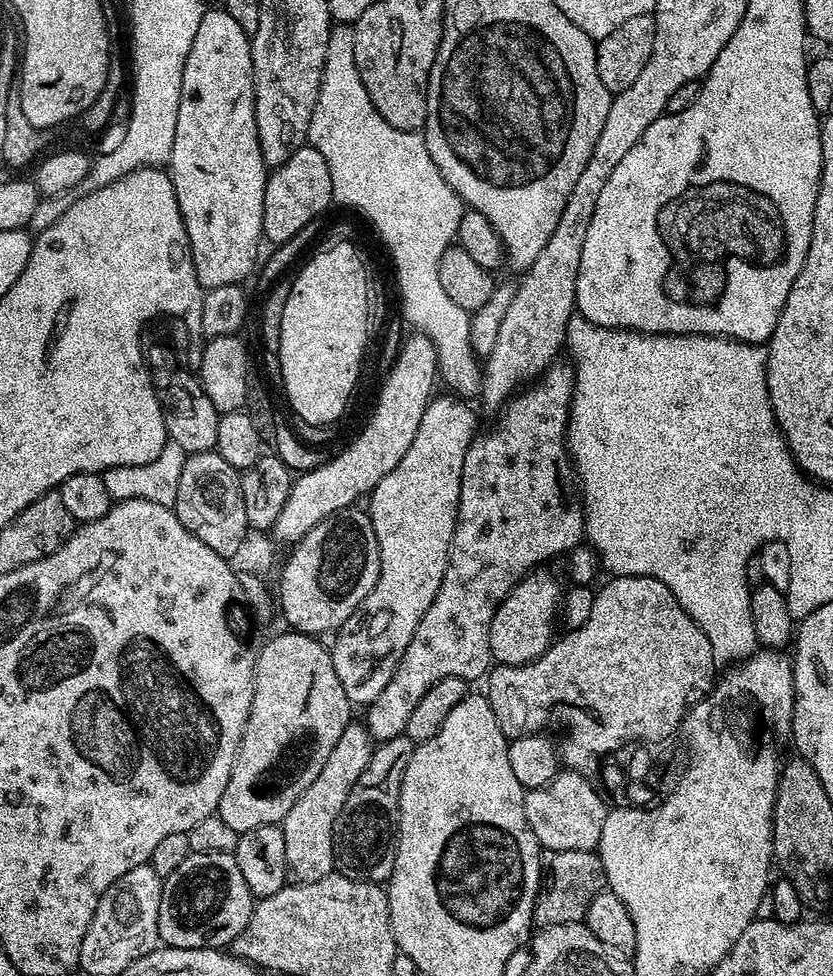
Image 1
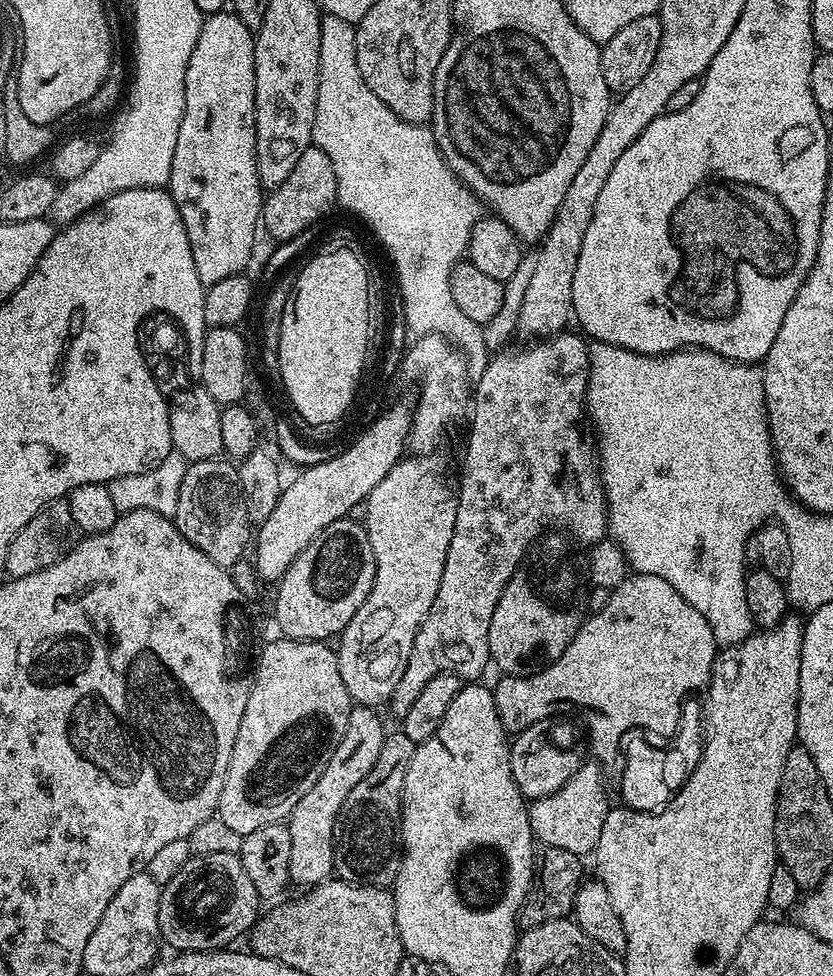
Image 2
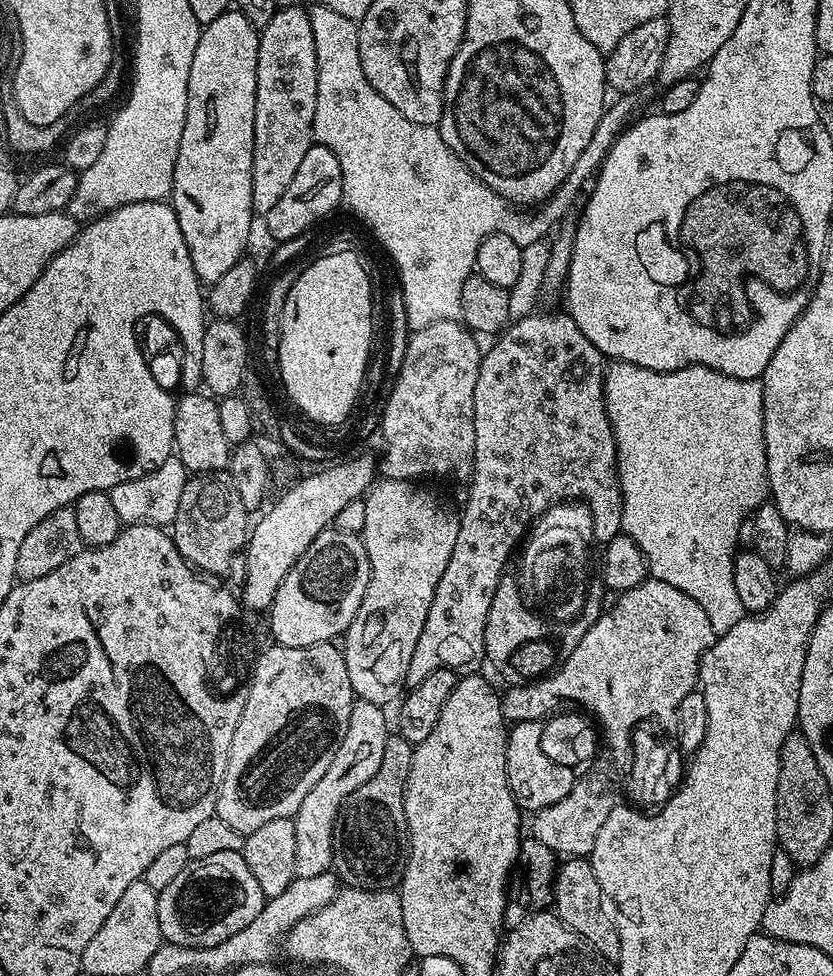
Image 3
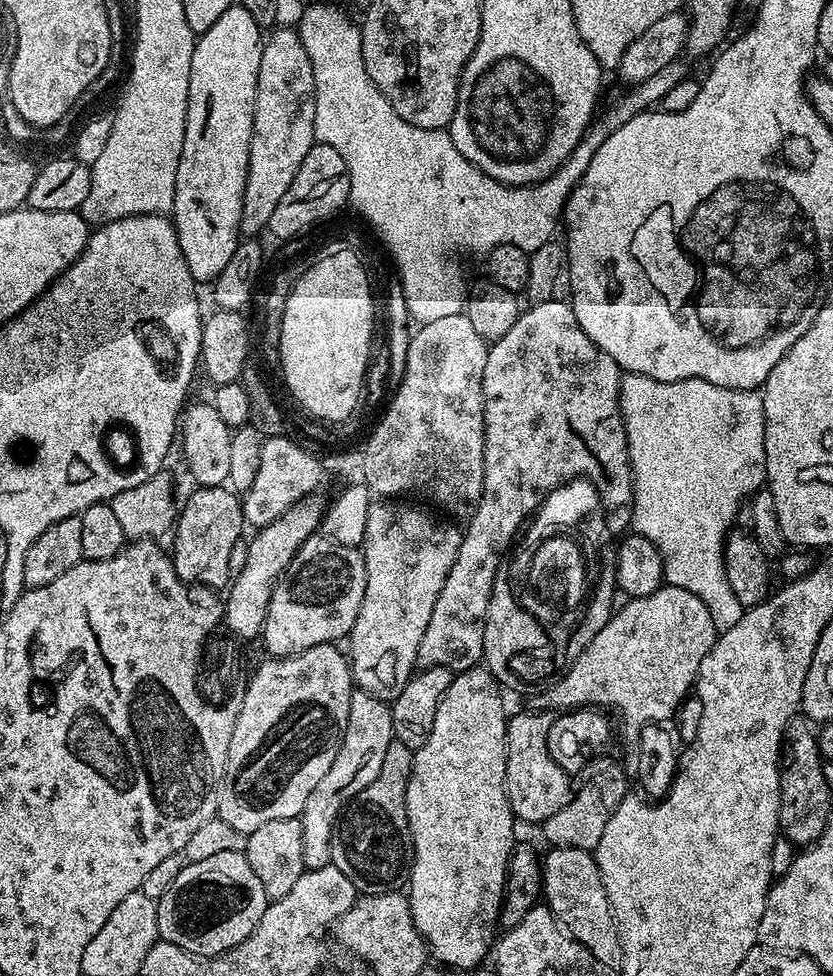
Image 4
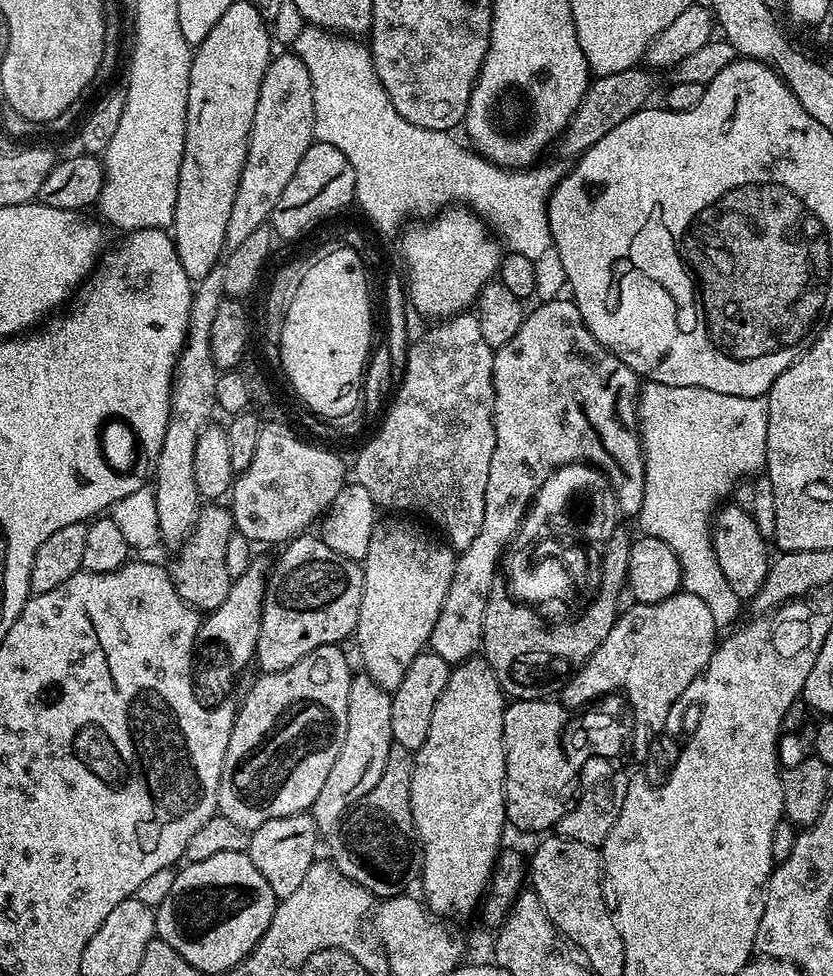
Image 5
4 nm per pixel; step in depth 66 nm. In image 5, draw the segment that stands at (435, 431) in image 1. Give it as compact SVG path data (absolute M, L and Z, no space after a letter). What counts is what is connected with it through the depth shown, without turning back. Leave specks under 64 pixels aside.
M381 519L376 524L362 559L364 585L354 641L360 647L363 671L393 693L398 682L406 678L410 662L425 651L454 578L457 553L427 527L419 528L415 519L388 519L392 520Z

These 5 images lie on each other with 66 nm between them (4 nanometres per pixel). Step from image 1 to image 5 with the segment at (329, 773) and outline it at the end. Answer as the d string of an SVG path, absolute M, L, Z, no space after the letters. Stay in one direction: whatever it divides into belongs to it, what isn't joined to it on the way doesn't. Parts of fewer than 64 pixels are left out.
M366 674L353 675L346 706L346 734L342 738L338 758L334 758L334 766L330 766L330 775L326 777L322 791L318 793L318 798L314 798L310 809L317 833L335 833L345 812L363 796L370 794L374 786L378 786L378 778L382 778L382 770L386 770L386 758L390 758L394 743L390 730L391 705L391 692L378 686L378 682Z

